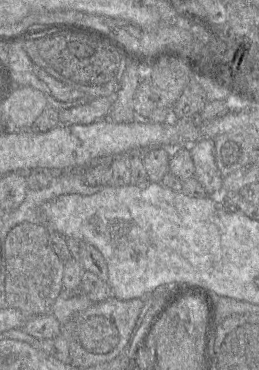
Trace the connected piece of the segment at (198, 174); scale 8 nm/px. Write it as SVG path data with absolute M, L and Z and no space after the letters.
M201 139L191 145L190 154L195 167L194 178L203 186L208 196L222 188L221 176L214 157L214 139Z

